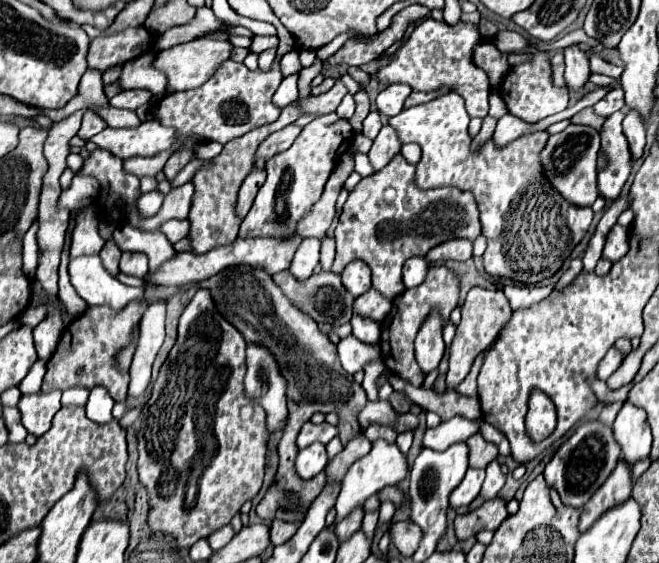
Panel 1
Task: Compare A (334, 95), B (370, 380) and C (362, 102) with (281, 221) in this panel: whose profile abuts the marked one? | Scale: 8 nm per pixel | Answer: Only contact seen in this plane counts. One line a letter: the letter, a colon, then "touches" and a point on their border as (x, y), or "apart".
A: touches (324, 114)
B: apart
C: touches (352, 127)

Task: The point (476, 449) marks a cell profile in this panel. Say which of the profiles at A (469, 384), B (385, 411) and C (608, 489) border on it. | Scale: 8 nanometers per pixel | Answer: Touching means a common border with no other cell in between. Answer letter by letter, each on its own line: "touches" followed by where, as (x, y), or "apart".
A: apart
B: apart
C: apart

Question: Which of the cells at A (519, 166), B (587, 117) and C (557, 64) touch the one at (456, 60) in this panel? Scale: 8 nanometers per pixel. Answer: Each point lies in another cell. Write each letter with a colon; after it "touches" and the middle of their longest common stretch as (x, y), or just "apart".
A: touches (464, 102)
B: apart
C: apart

